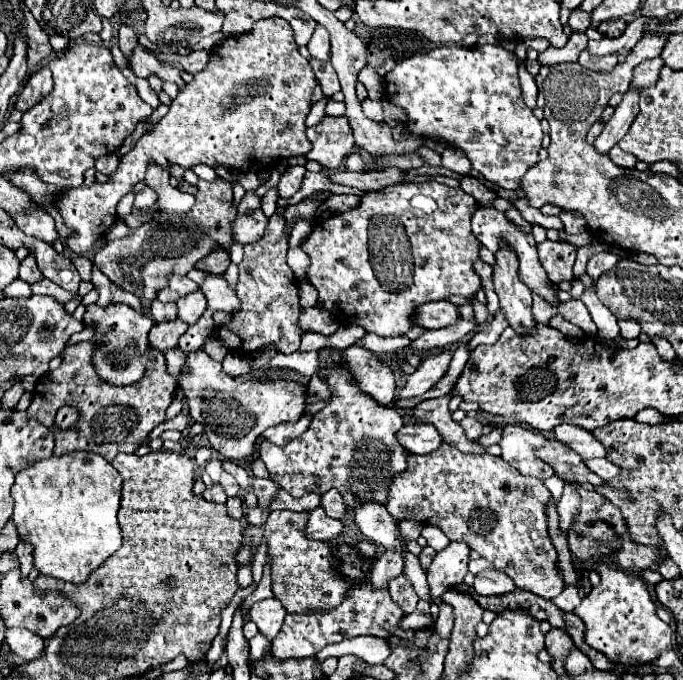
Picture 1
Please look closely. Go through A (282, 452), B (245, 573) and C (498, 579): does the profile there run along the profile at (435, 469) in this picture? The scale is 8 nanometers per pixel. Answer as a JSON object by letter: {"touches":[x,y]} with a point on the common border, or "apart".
{"A":{"touches":[394,478]},"B":"apart","C":{"touches":[506,574]}}

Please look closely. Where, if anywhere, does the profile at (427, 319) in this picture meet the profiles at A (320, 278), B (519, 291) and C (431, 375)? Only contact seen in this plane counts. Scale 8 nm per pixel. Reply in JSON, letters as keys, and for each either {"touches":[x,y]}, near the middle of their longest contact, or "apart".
{"A":{"touches":[423,303]},"B":"apart","C":"apart"}

